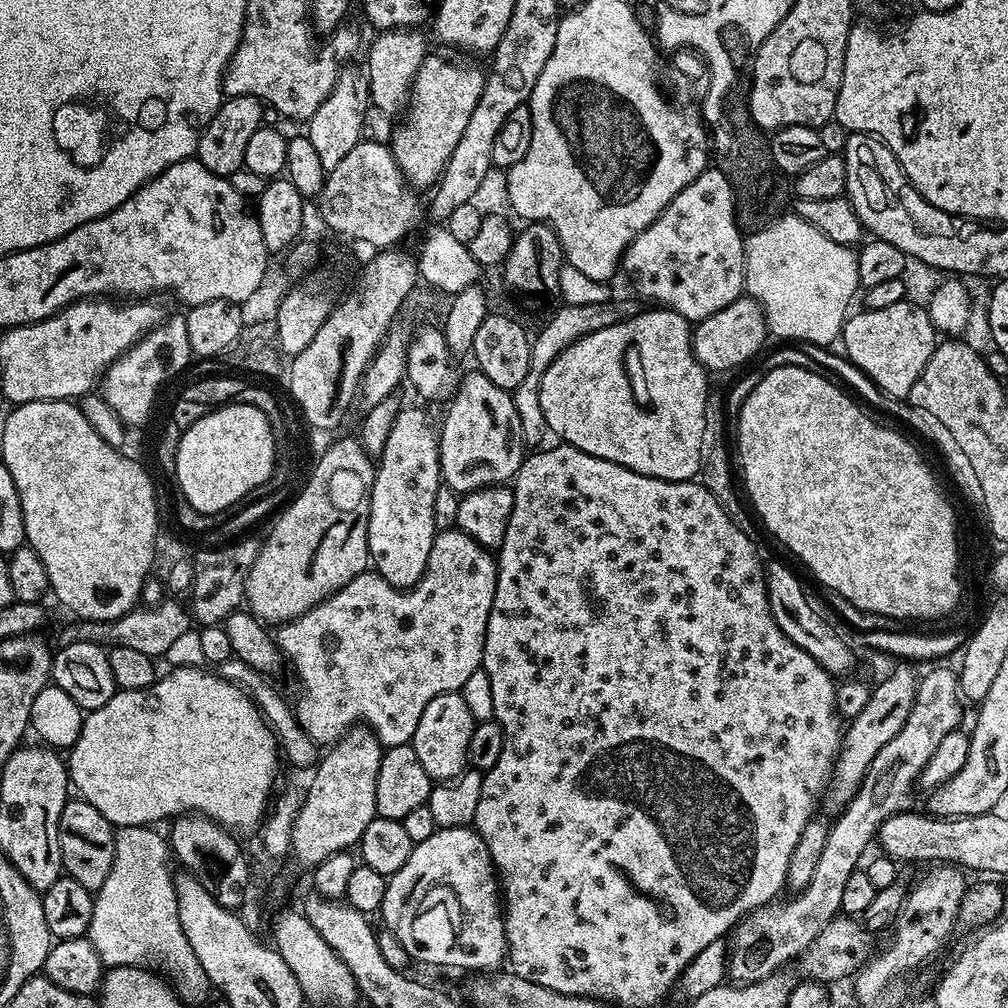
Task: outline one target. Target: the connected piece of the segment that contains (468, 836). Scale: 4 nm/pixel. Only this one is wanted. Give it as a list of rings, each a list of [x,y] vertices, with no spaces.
[[[475,827],[437,828],[434,834],[430,834],[430,838],[426,838],[426,842],[415,845],[414,855],[406,862],[406,866],[402,866],[402,870],[398,870],[390,877],[390,880],[390,908],[392,904],[390,927],[405,948],[406,954],[413,961],[421,960],[424,964],[437,964],[440,968],[465,968],[465,973],[468,974],[488,974],[499,969],[505,963],[508,943],[506,942],[506,930],[502,915],[502,888],[498,883],[498,873],[492,864],[490,850],[482,837],[476,833]]]

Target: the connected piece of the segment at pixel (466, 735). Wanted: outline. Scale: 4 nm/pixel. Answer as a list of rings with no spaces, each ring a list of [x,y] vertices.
[[[459,692],[438,694],[438,698],[434,698],[430,706],[422,710],[418,730],[414,730],[410,743],[431,781],[452,782],[463,775],[469,767],[468,747],[477,723],[470,714],[470,706],[466,706]]]

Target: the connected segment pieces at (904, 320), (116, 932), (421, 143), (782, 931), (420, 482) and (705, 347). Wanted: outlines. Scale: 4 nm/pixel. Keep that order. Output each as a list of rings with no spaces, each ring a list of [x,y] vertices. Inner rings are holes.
[[[905,298],[882,310],[864,308],[853,311],[844,321],[843,354],[853,369],[865,372],[867,379],[875,384],[885,397],[904,400],[910,394],[910,386],[918,382],[918,374],[926,370],[930,354],[938,343],[938,331],[928,314],[927,307],[919,308]]]
[[[144,825],[142,827],[122,827],[117,829],[115,836],[114,862],[99,891],[93,900],[94,911],[88,927],[88,940],[98,952],[98,956],[106,968],[137,967],[144,959],[154,957],[172,974],[172,982],[177,996],[185,1003],[202,1003],[211,993],[212,987],[206,972],[199,965],[194,950],[190,947],[181,922],[178,921],[177,894],[173,873],[170,874],[166,863],[172,860],[171,847],[167,839],[162,838],[157,829]]]
[[[435,54],[425,56],[412,83],[404,125],[390,139],[400,172],[413,189],[431,189],[439,181],[444,167],[450,162],[450,154],[454,154],[454,146],[458,146],[458,138],[462,138],[470,123],[474,106],[478,106],[478,98],[482,98],[485,77],[485,69],[476,64],[447,60]]]
[[[936,668],[919,677],[910,718],[906,718],[902,730],[898,730],[898,734],[894,734],[894,738],[874,754],[874,762],[870,762],[870,770],[866,770],[852,801],[831,821],[829,837],[826,846],[822,846],[822,855],[818,858],[814,878],[810,878],[810,886],[792,894],[785,904],[776,902],[756,908],[736,925],[730,936],[726,975],[729,981],[737,985],[753,984],[787,969],[788,963],[799,961],[824,927],[841,915],[842,889],[846,887],[850,874],[861,867],[860,855],[864,847],[871,840],[873,843],[886,818],[913,807],[912,784],[914,788],[942,738],[961,727],[960,704],[957,673],[953,669],[951,672],[948,668]]]
[[[401,407],[398,418],[394,422],[394,426],[390,430],[390,438],[386,438],[386,446],[384,452],[378,458],[376,464],[376,477],[374,478],[374,486],[372,487],[372,501],[370,502],[370,518],[368,519],[368,546],[371,556],[370,564],[376,573],[382,578],[386,578],[386,582],[390,582],[395,588],[413,588],[420,581],[422,574],[426,570],[426,562],[430,562],[430,550],[432,543],[437,534],[434,522],[434,498],[438,495],[438,490],[442,487],[440,479],[440,433],[437,425],[428,421],[428,416],[420,408]]]
[[[742,294],[730,306],[710,314],[710,318],[699,321],[692,329],[692,352],[709,373],[728,372],[731,368],[743,369],[747,360],[752,360],[760,352],[764,339],[769,339],[768,323],[764,308],[751,296]]]

